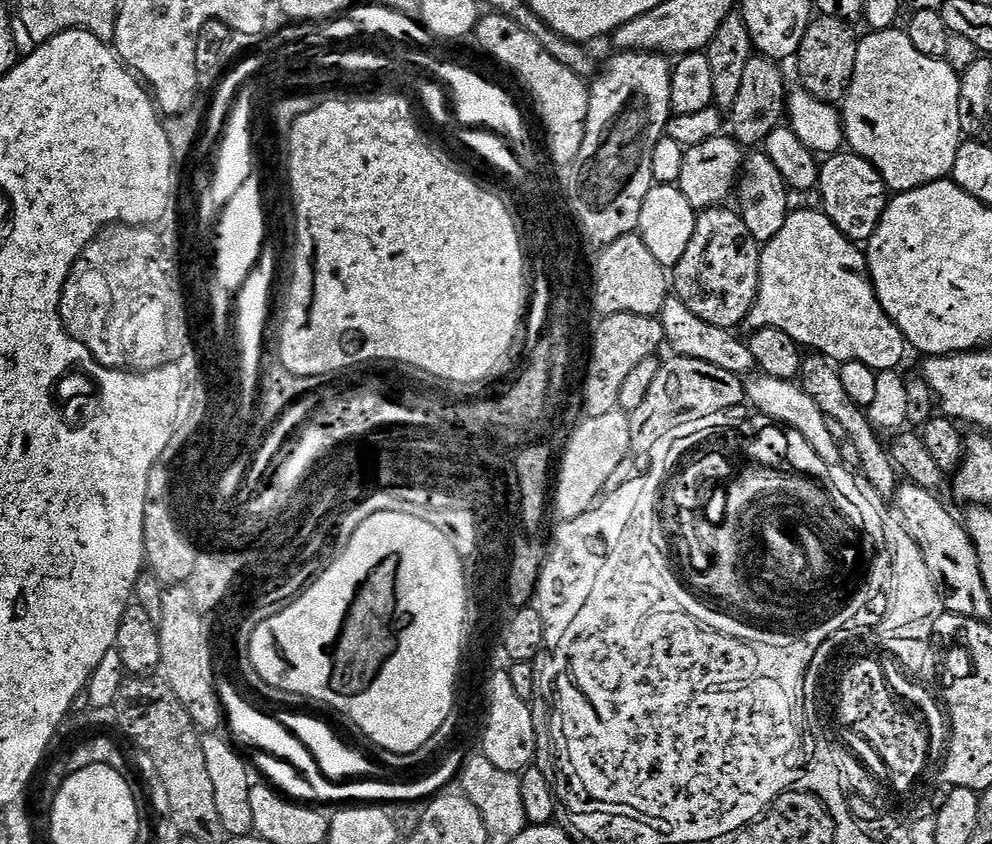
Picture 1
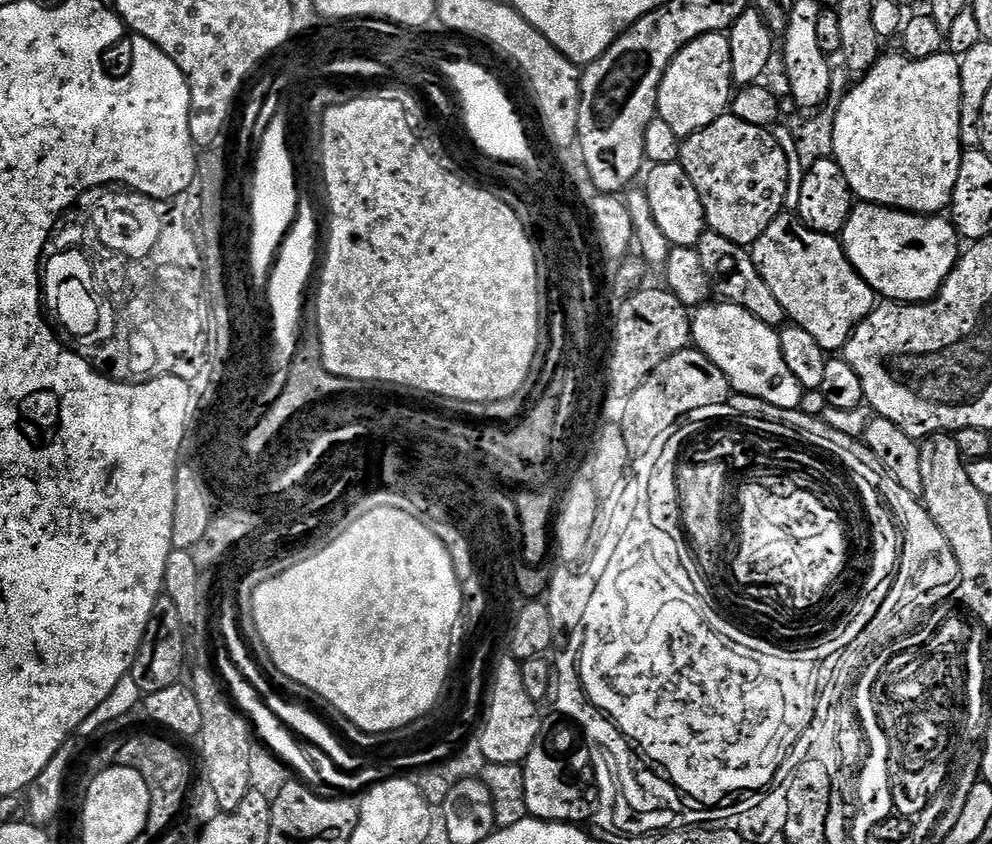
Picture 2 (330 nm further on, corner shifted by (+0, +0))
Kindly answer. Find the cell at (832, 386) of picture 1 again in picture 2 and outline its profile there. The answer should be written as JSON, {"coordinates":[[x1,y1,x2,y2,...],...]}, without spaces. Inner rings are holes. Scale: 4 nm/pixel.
{"coordinates":[[705,230,702,238,695,246,698,258,702,262,702,270,712,283,712,291,721,301,742,306,742,310,752,311,762,322,780,330,785,327,786,317,782,310,782,302,774,298,770,286,766,286,766,278,758,274,758,266,754,266,751,251,738,242,730,242,730,238,722,238,722,234]]}

